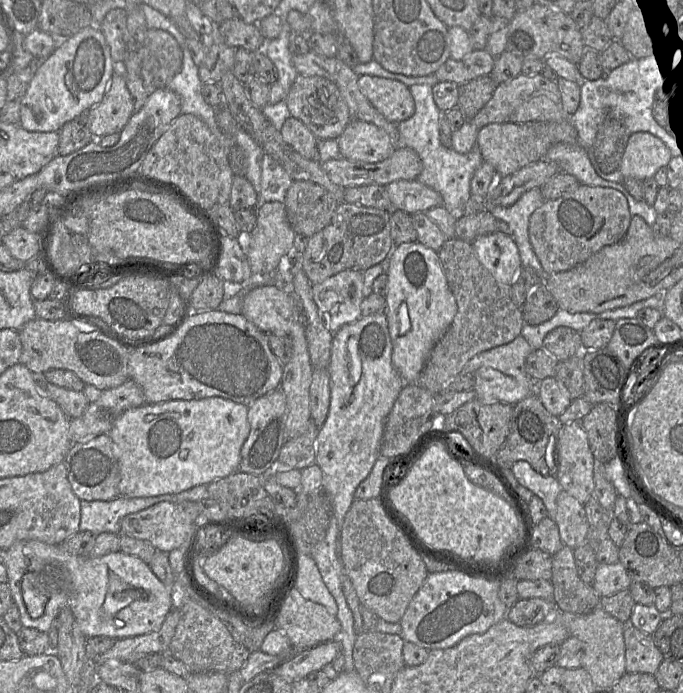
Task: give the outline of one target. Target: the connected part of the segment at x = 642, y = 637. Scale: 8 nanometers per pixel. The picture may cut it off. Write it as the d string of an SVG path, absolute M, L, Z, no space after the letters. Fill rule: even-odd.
M630 622L624 623L626 672L655 674L664 657L653 634L647 634Z

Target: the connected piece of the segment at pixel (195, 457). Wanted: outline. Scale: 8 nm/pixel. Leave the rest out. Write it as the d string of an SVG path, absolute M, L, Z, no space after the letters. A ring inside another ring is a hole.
M210 397L145 404L125 411L108 433L117 449L119 496L177 494L236 472L241 448L250 432L248 409L243 404Z

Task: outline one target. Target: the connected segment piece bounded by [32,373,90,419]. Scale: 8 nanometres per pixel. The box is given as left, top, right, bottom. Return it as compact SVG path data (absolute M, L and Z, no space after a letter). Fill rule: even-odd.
M32 373L34 384L40 394L54 401L70 419L84 414L90 402L83 394L49 383L43 373Z

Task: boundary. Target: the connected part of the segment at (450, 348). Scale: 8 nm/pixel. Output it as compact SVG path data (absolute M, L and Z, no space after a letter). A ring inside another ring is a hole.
M458 238L446 239L437 253L457 303L457 314L432 349L417 382L433 394L444 391L474 356L508 344L521 335L524 325L522 307L514 302L510 286L494 279L477 259L471 243Z

